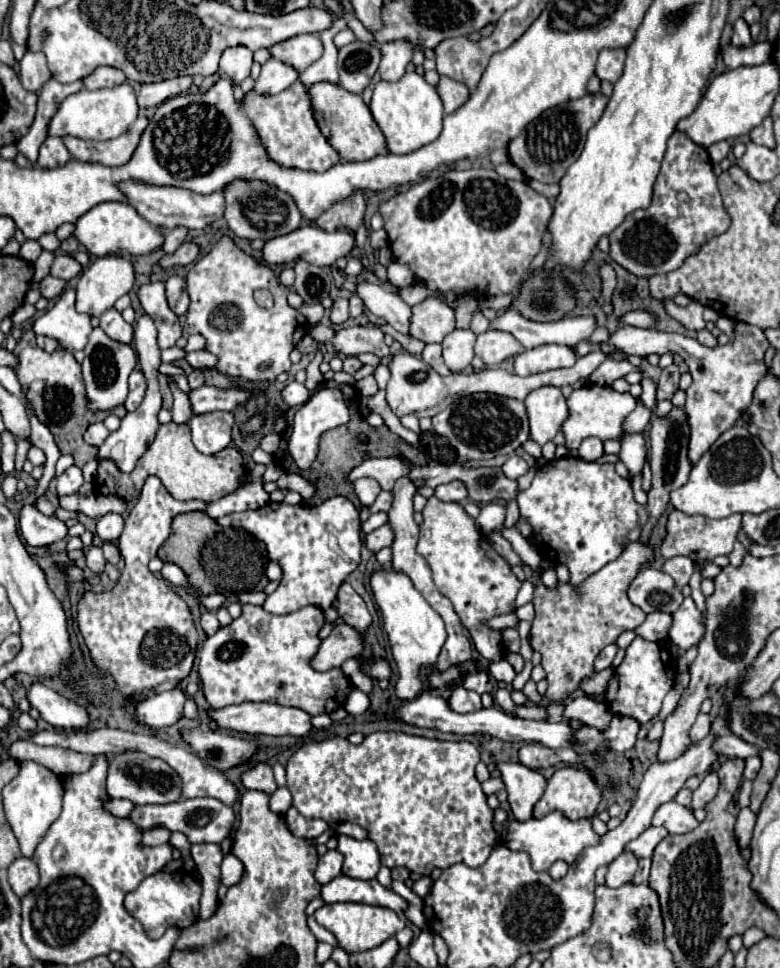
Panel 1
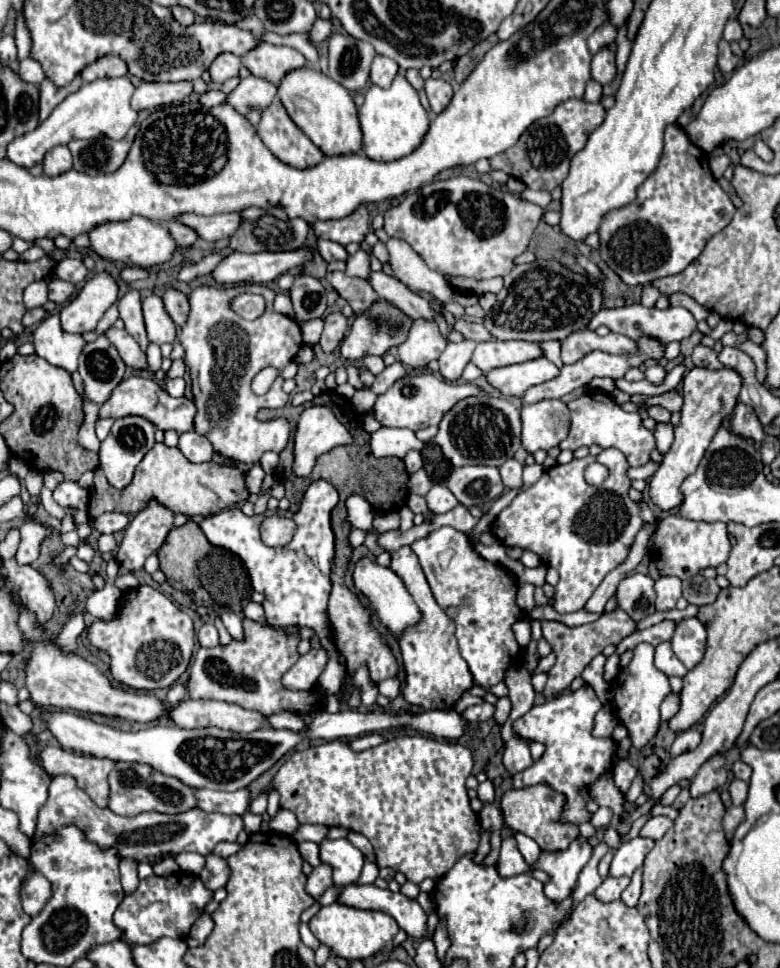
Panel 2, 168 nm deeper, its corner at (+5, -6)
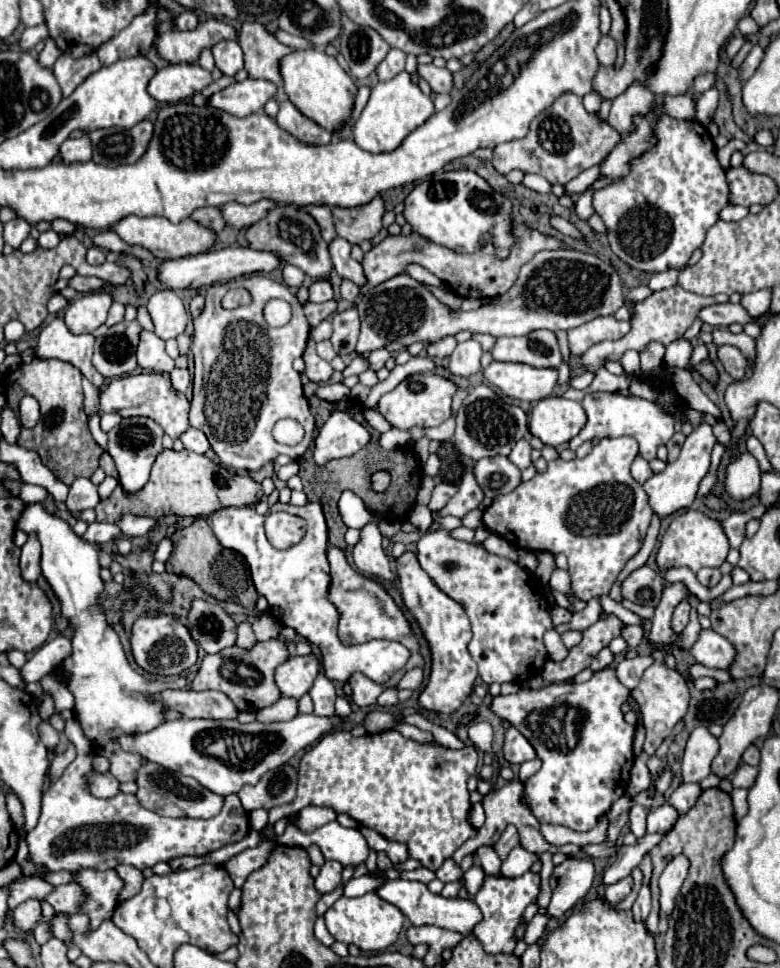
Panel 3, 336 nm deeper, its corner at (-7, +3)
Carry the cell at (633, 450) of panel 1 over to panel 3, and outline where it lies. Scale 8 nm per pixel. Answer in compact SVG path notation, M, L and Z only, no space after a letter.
M594 392L582 398L582 406L586 410L588 422L580 430L578 436L570 440L570 448L576 450L582 442L594 438L618 438L618 436L632 436L640 444L640 456L644 460L656 458L656 450L660 444L666 444L674 436L674 420L662 412L654 402L648 402L638 396L622 396L614 392Z

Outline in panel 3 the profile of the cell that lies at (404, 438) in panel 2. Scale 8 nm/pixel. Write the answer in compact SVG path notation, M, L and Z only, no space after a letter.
M366 410L366 412L364 412L364 418L366 418L366 422L368 422L372 428L376 428L380 434L392 430L392 424L390 424L378 410Z

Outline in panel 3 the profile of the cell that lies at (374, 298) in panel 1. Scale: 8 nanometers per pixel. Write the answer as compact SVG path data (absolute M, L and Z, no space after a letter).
M336 238L332 244L330 244L330 258L332 258L332 264L336 268L336 272L342 276L342 278L348 278L352 280L356 286L366 286L366 276L362 272L362 266L360 262L352 260L350 258L350 242L344 240L344 238Z

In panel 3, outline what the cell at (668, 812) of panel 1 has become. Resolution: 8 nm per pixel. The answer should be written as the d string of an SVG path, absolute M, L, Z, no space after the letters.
M664 804L658 810L652 810L648 814L648 832L666 834L674 826L676 820L678 820L678 810L670 804Z

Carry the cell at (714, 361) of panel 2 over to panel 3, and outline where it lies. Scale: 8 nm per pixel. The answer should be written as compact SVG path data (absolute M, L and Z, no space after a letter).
M718 346L718 360L722 362L724 370L734 380L740 380L744 376L744 372L746 372L746 366L748 366L748 362L740 354L740 350L732 348L732 346Z

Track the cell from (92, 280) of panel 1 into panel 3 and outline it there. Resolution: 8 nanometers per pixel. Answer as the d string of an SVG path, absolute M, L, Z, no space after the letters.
M96 290L82 294L70 306L66 308L66 324L70 332L84 334L84 332L94 332L98 326L106 322L108 310L112 306L112 296L108 290Z

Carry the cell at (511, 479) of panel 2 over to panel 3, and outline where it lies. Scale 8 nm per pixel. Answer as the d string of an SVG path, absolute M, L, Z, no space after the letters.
M520 440L514 448L512 448L512 452L510 452L510 460L520 468L520 470L526 470L528 466L532 466L532 460L530 460L530 444L526 442L526 440Z

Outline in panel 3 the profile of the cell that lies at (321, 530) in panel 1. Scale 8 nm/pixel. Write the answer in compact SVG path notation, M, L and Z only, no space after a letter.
M276 502L269 512L278 511L302 516L308 522L306 536L288 550L278 550L268 542L264 534L264 516L258 514L252 506L222 508L220 512L214 512L210 516L212 530L222 546L232 548L246 558L258 594L268 598L270 614L280 624L292 626L302 638L306 638L310 644L320 648L322 672L326 674L326 678L330 678L332 682L346 684L354 672L362 672L376 682L386 682L396 670L400 670L408 662L410 652L400 642L390 642L390 640L372 640L360 646L344 646L340 642L338 638L340 612L328 600L328 588L330 588L332 578L330 578L330 564L328 564L328 554L326 554L328 552L328 524L322 512L322 504L308 502L306 506L294 506Z

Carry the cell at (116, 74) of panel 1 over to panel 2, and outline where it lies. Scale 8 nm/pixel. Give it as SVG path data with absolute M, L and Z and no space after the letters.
M108 55L108 57L96 59L80 75L88 83L96 81L96 79L102 79L102 77L122 77L122 75L128 75L128 65L126 65L126 61L122 57Z

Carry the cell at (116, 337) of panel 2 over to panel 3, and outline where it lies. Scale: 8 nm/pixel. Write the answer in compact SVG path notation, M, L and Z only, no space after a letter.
M140 332L138 344L138 364L152 372L172 372L174 360L164 350L164 340L158 338L154 332Z

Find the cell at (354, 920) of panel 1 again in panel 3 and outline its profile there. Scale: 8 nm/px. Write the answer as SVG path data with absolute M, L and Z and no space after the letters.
M368 892L358 898L346 898L340 896L324 914L328 932L338 940L346 944L358 946L362 952L380 952L392 946L398 940L398 934L404 926L406 916L386 900L380 900L374 892Z

